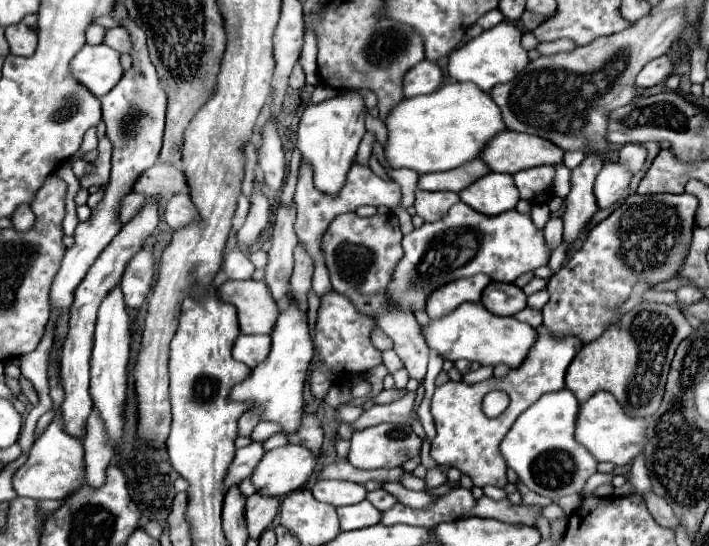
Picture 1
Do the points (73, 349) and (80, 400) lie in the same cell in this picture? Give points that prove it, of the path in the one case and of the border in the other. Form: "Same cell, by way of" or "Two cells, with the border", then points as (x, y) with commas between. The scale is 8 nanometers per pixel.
Same cell, by way of (80, 375)

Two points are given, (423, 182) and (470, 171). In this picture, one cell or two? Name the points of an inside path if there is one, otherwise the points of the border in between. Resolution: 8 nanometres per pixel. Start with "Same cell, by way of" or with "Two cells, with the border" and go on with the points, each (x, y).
Same cell, by way of (447, 178)

